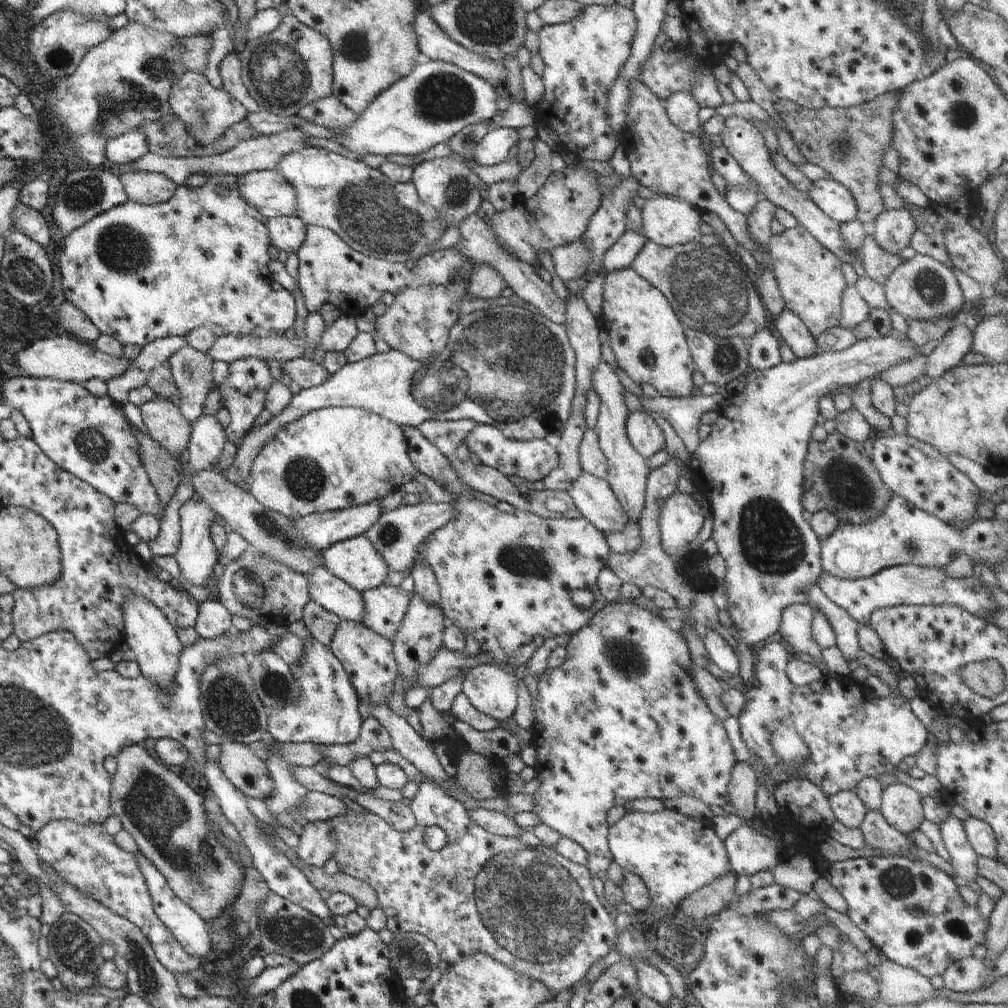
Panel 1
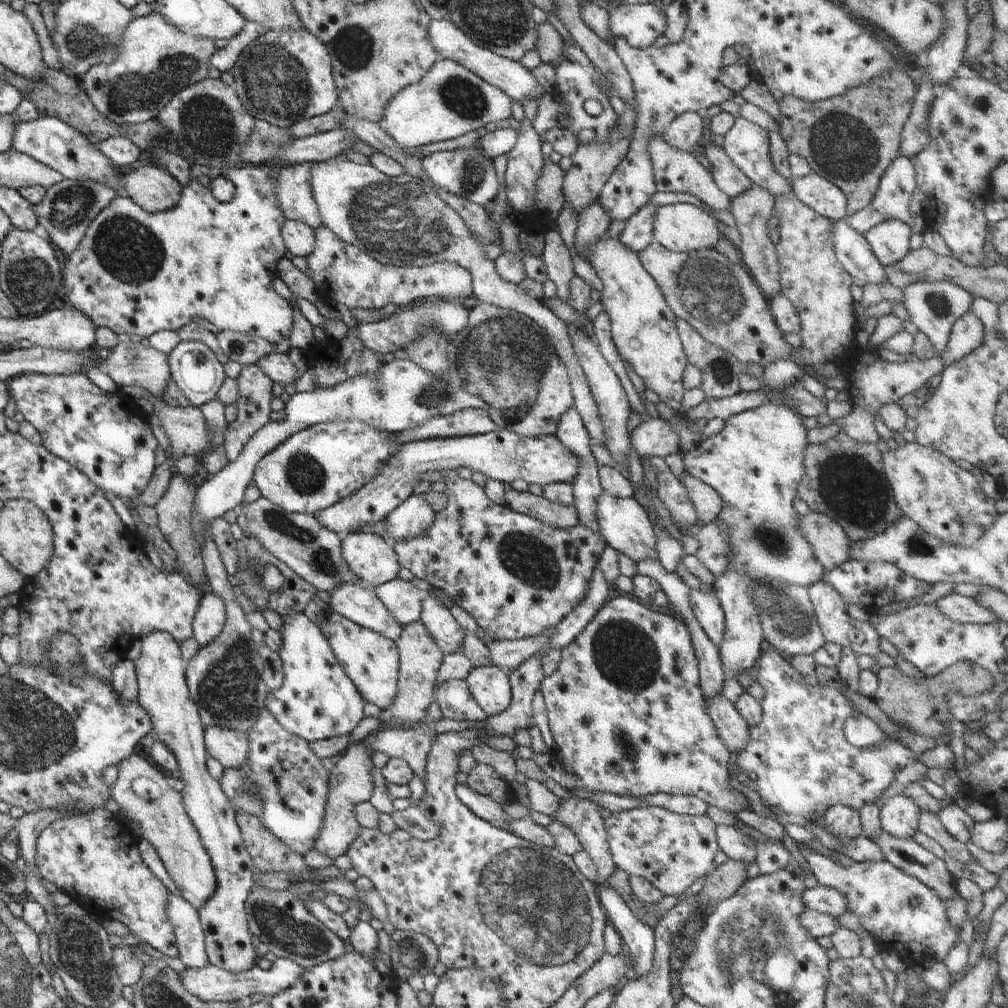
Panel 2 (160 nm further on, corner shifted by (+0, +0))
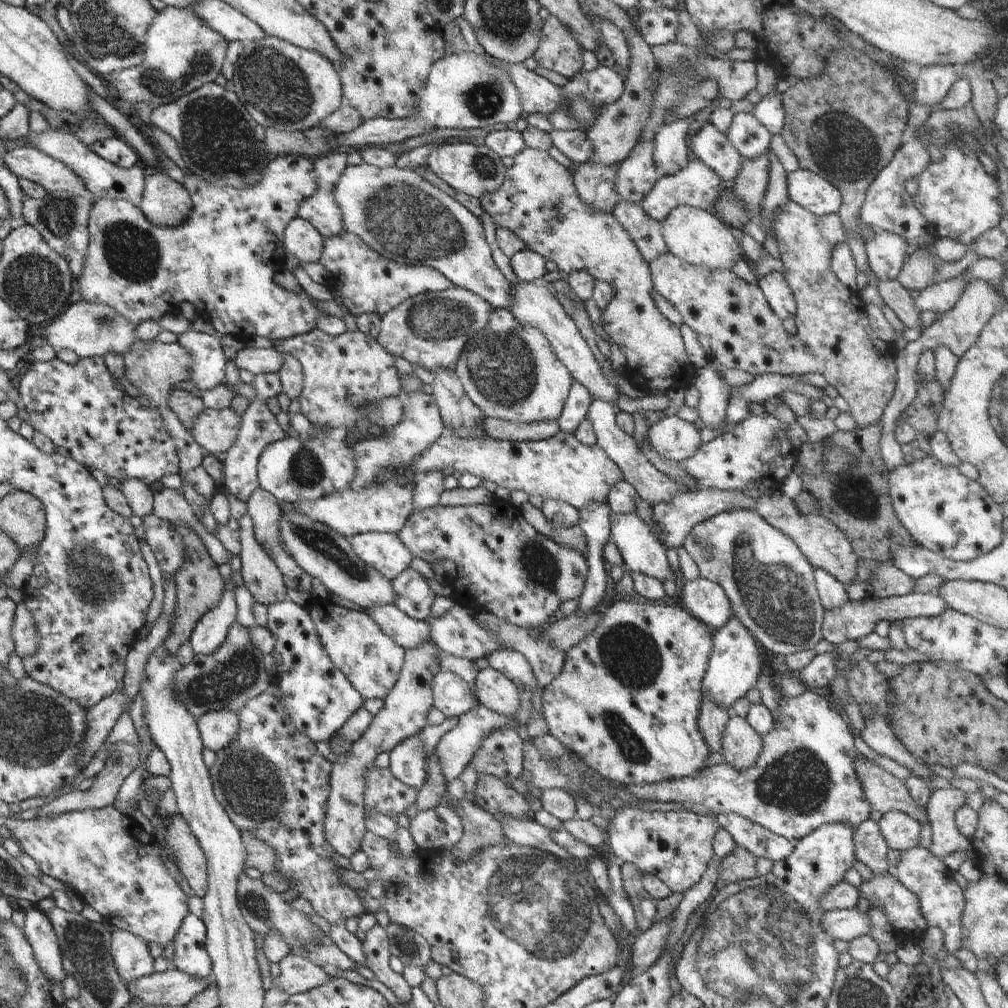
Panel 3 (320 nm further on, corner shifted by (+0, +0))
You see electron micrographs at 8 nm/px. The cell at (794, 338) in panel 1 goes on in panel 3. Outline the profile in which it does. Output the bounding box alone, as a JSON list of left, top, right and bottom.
[758,272,797,319]

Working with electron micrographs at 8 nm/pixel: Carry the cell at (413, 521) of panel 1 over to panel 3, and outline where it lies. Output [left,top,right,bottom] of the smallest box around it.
[413,469,446,510]

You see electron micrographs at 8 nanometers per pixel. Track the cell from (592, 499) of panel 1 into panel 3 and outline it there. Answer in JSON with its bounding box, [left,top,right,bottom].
[610,511,679,584]

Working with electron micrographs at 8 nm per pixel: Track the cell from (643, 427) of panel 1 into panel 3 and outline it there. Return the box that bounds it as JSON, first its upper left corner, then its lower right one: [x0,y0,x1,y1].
[648,415,703,463]

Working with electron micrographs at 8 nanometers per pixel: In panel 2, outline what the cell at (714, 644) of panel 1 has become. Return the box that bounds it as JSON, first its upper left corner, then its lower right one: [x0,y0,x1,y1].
[690,589,725,650]

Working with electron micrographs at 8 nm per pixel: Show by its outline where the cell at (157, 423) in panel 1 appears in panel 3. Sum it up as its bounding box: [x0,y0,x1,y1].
[188,407,242,457]

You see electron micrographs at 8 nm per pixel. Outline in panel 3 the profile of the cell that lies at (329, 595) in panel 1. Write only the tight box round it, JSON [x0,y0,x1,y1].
[364,605,432,649]

